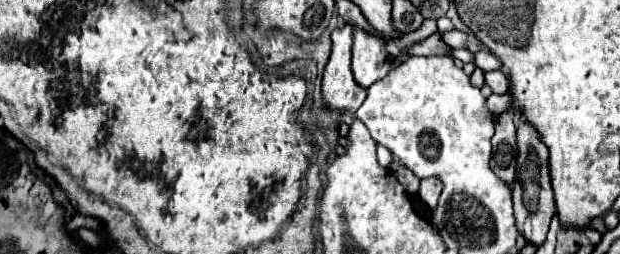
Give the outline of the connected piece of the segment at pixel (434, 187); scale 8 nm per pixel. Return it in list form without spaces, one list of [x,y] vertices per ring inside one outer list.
[[[432,176],[432,178],[424,178],[424,180],[420,180],[418,196],[428,204],[430,210],[436,208],[436,202],[438,202],[440,192],[442,192],[442,182],[440,182],[440,178]]]

